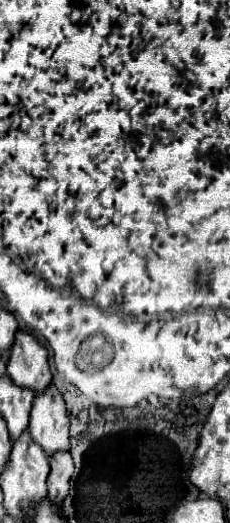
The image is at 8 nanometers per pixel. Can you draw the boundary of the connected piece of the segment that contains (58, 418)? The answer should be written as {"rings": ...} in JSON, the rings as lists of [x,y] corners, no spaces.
{"rings":[[[49,384],[43,392],[39,392],[33,400],[31,416],[29,416],[29,432],[37,444],[43,446],[45,454],[51,456],[59,450],[69,450],[69,418],[67,418],[67,406],[63,402],[61,392]]]}

